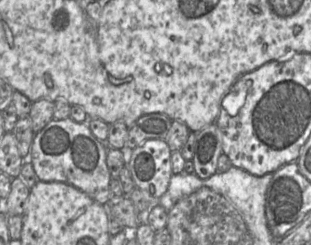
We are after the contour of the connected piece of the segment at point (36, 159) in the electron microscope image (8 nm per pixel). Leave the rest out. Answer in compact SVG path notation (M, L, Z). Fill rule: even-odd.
M70 117L52 119L35 133L27 158L40 181L63 182L86 193L99 204L110 203L111 175L107 167L107 144L99 141L86 122L76 122Z

